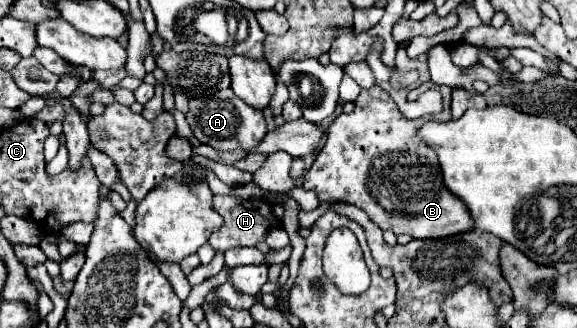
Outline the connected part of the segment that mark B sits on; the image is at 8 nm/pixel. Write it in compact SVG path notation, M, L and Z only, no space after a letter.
M424 83L420 93L426 89L438 89L444 95L442 113L414 121L406 119L392 97L374 85L374 89L360 91L354 113L342 113L330 123L328 129L322 129L306 119L296 119L268 133L260 141L260 147L256 147L256 153L270 155L282 149L292 157L304 157L318 147L320 137L326 133L322 151L318 153L312 169L308 169L304 175L304 189L316 191L320 201L328 199L360 207L382 231L390 229L396 235L408 233L414 239L444 239L450 235L468 233L474 229L474 219L468 207L448 191L436 153L418 137L418 129L426 121L450 121L452 89L448 85Z

